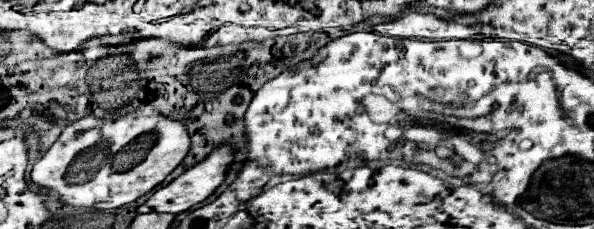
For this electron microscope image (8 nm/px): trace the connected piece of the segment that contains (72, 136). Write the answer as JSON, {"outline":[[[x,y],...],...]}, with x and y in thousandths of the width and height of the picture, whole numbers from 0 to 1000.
{"outline":[[[254,459],[204,502],[200,520],[143,502],[120,537],[59,712],[52,782],[62,817],[99,852],[113,895],[194,913],[224,886],[274,799],[274,782],[315,686],[318,642],[322,590],[311,546],[274,511],[271,485]]]}

